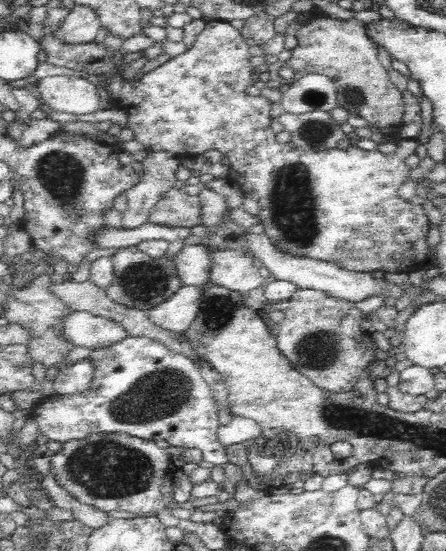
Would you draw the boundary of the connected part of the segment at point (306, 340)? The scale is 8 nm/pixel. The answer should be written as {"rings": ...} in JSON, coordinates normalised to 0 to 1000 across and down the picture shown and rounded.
{"rings":[[[668,525],[648,541],[648,561],[628,586],[628,603],[617,610],[623,635],[673,682],[695,690],[717,710],[758,715],[791,708],[814,684],[825,682],[830,628],[843,642],[843,626],[830,603],[812,603],[814,572],[798,550],[749,541],[731,530],[700,525]]]}

